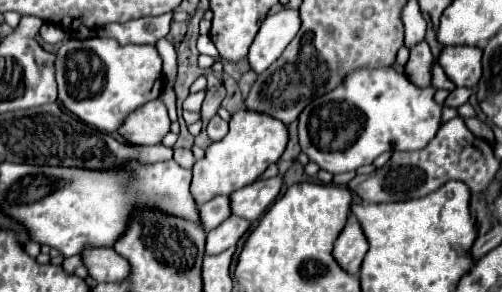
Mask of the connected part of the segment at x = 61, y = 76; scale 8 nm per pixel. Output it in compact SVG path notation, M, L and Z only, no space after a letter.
M69 38L57 52L57 86L63 106L103 132L115 132L139 106L159 98L163 90L161 56L155 46L121 46L111 38Z

